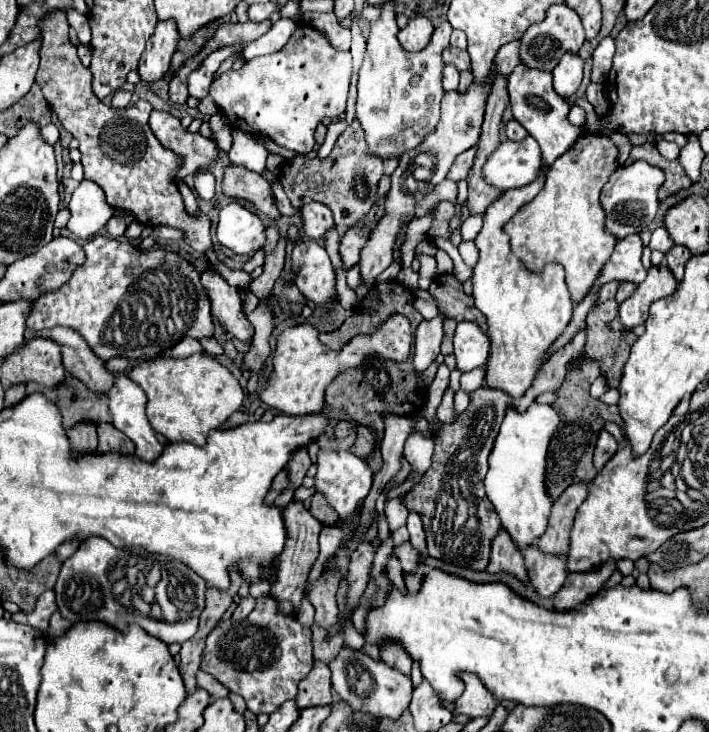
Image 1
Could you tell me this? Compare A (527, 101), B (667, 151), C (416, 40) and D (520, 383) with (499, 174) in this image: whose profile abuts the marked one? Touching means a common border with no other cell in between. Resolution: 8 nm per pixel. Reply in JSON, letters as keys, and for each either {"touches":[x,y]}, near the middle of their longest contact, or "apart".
{"A":{"touches":[538,146]},"B":"apart","C":"apart","D":{"touches":[524,185]}}

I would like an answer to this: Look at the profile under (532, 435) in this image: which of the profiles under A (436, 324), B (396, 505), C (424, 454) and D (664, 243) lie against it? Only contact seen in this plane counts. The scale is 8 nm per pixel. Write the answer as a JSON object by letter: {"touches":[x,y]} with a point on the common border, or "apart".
{"A":"apart","B":"apart","C":"apart","D":"apart"}

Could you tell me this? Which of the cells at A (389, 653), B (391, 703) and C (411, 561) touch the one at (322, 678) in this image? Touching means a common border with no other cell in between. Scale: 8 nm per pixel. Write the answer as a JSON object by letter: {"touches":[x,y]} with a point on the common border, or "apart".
{"A":"apart","B":{"touches":[330,678]},"C":"apart"}

